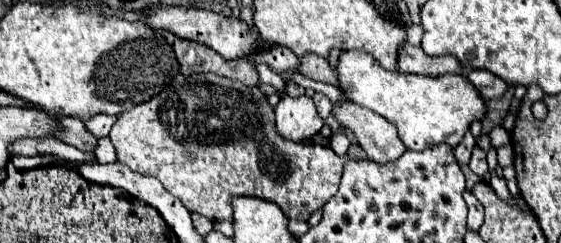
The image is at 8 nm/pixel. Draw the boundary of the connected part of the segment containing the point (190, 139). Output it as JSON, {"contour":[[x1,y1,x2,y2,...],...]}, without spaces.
{"contour":[[196,73,196,75,190,75,190,77,184,77,184,75,178,75,166,89,162,89,162,93,158,93,156,97,152,97,150,101,142,103,142,105,134,105,132,109,128,109,126,113,120,113,112,131,110,131,110,139,116,147,116,153,118,153,118,161,122,165,126,165,128,169,136,171,136,173,142,173,142,175,152,175,156,177,166,191,170,191,174,197,178,197,184,207,190,211,190,213,198,213,210,221,218,221,218,219,228,219,232,221,232,197,240,197,240,195,248,195,248,197,260,197,260,199,266,199,266,201,272,201,276,203,286,217,290,219,298,219,298,221,308,221,308,217,314,213,314,211,320,211,326,201,330,201,330,197,334,197,334,193,338,191,338,185,340,185,340,177,342,177,342,171,346,167,348,161,362,161,362,159,368,159,364,149,360,149,360,145,350,145,350,149,346,151,346,155,336,155,330,147,326,145,316,145,316,143,302,143,302,145,294,145,294,141,286,141,284,137,278,137,276,133,276,125,274,125,274,109,272,105,268,103,268,97,254,85,254,87,248,87,248,85,242,85,238,81,232,81,228,77,222,77,222,75,216,75,216,73]]}

